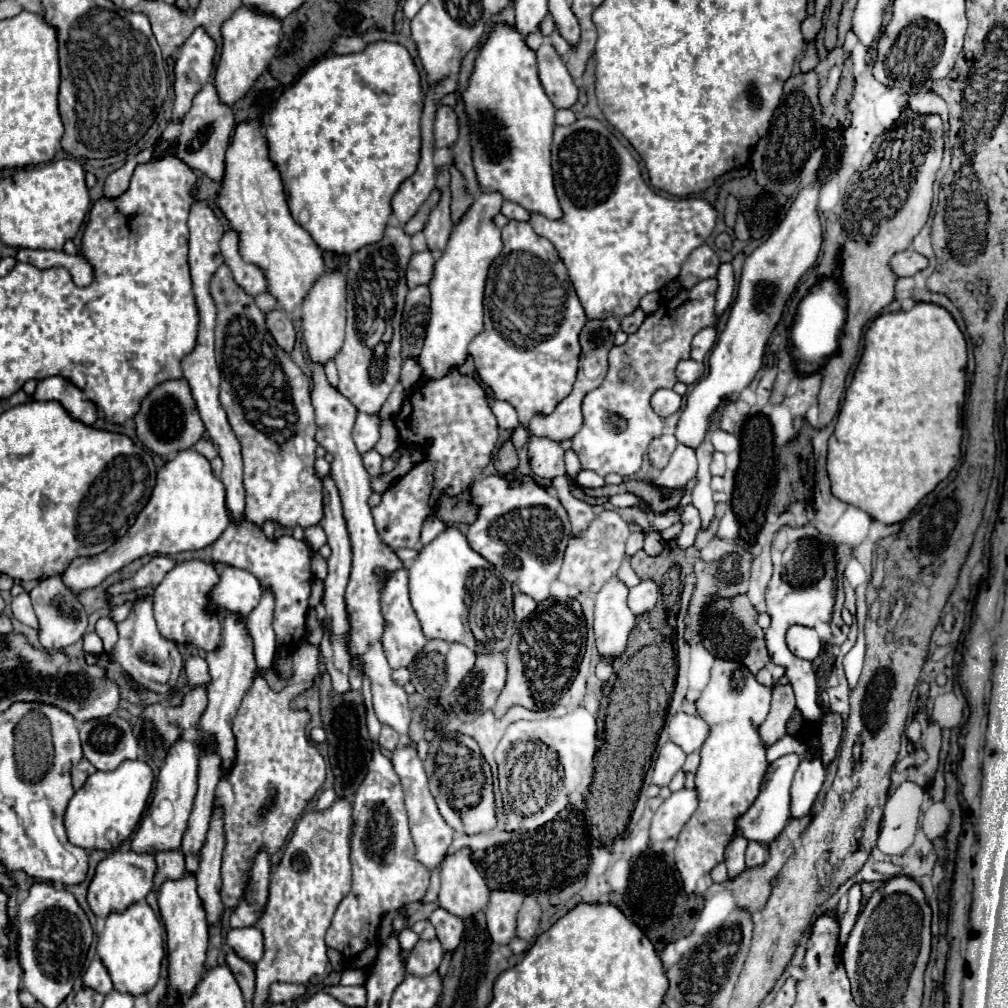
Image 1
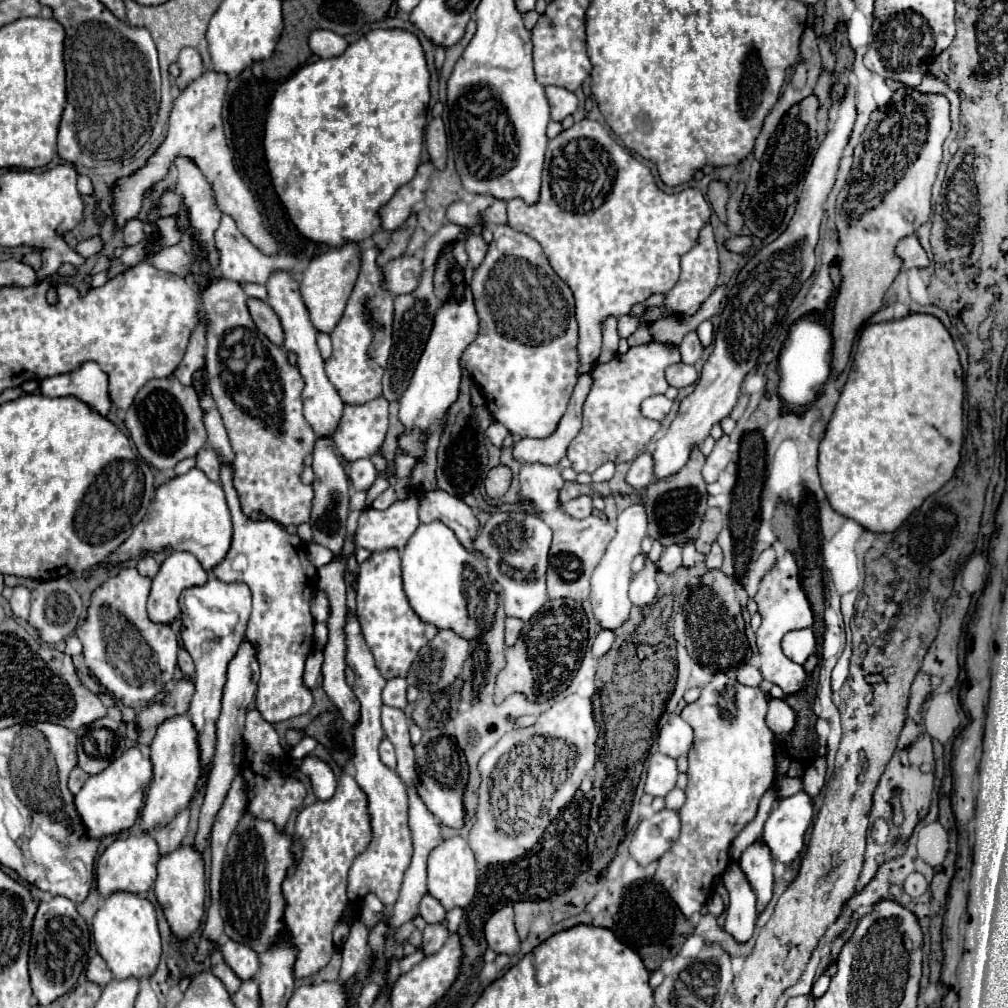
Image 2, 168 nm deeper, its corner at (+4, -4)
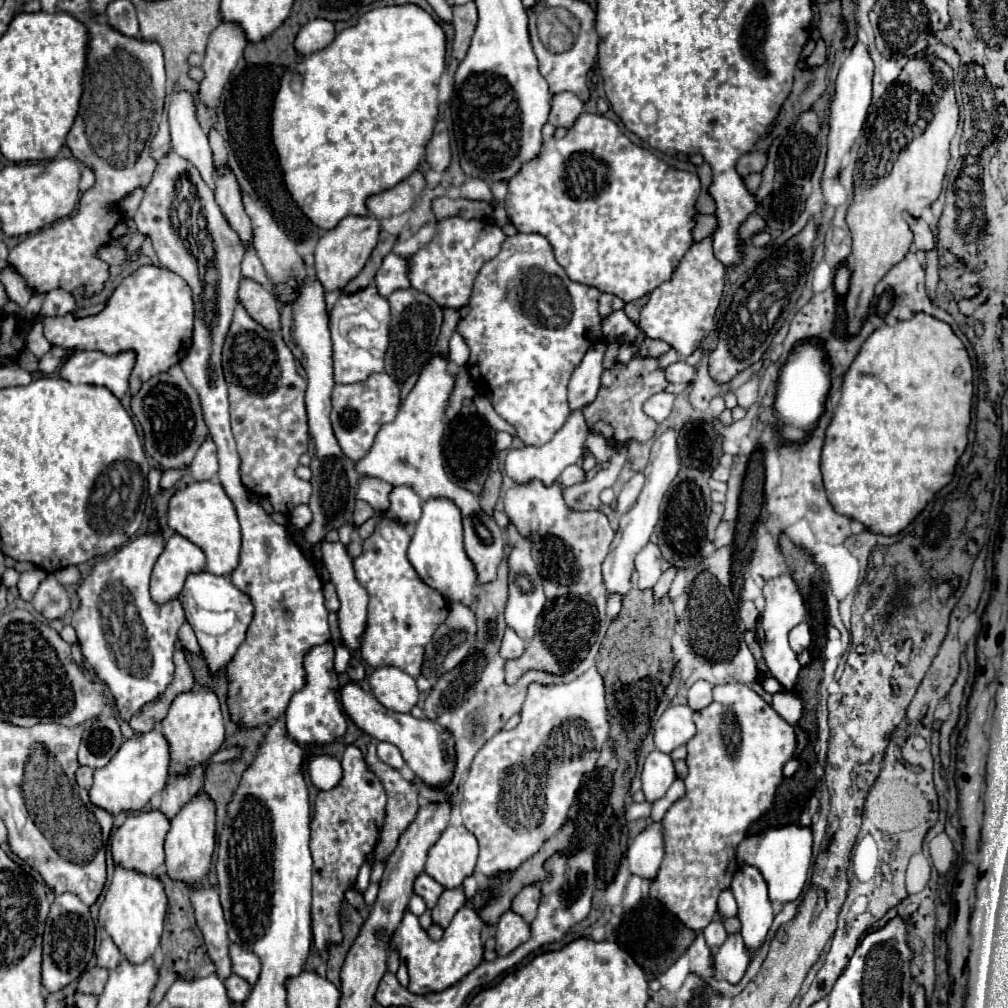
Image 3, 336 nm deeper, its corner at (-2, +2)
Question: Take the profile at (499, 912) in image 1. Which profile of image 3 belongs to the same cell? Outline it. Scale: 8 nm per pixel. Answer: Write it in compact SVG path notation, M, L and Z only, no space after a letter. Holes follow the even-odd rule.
M506 911L496 927L496 953L508 955L530 939L530 925L514 911Z

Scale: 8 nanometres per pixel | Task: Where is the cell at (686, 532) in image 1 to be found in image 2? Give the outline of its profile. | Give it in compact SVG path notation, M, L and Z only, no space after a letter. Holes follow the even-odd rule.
M672 545L668 549L664 549L664 555L662 559L658 561L658 569L662 573L674 573L678 567L682 565L682 549L678 545Z

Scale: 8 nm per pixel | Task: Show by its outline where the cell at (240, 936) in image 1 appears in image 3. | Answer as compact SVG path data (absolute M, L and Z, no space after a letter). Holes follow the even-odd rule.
M238 943L230 945L230 959L232 959L232 971L242 979L246 979L250 985L254 985L262 967L260 959L252 951L238 947Z

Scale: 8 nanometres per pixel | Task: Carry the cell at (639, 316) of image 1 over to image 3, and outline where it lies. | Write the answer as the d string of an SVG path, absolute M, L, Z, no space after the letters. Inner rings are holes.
M644 339L640 343L640 355L650 355L650 357L660 357L670 349L668 343L662 343L662 339Z

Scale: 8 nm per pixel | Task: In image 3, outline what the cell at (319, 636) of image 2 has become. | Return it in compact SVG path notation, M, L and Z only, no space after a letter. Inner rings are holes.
M336 643L334 645L334 667L336 667L336 671L338 673L344 673L346 671L346 665L348 665L348 661L350 661L350 651L348 651L348 647L346 645L342 645L342 643Z

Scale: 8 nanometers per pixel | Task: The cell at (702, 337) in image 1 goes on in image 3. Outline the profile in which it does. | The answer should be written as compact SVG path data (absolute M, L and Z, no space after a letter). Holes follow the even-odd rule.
M712 235L694 243L682 257L678 269L668 283L656 287L648 303L640 311L640 327L646 337L664 339L682 357L688 357L714 329L714 313L722 297L726 267L716 259L712 247Z

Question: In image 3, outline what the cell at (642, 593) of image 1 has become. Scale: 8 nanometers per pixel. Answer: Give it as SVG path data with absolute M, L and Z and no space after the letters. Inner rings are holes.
M648 543L636 557L636 571L638 571L638 589L652 589L662 575L662 553L658 545Z

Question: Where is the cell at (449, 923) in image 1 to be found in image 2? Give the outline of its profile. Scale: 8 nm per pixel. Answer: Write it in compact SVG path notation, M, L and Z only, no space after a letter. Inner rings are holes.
M426 893L420 899L420 917L428 923L432 921L444 921L446 919L446 909L442 907L442 903L438 899L434 899L430 893Z

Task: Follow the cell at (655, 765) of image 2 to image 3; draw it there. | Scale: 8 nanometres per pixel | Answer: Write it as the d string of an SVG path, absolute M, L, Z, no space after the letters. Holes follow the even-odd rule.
M652 751L646 757L644 769L642 769L642 789L646 793L646 801L654 803L660 797L666 795L668 787L676 779L676 769L674 769L674 759L668 753L662 751Z

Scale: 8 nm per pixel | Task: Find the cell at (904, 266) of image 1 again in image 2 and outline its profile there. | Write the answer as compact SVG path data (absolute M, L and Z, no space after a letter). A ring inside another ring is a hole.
M910 235L910 237L904 237L898 247L896 247L896 253L898 257L902 257L904 261L904 267L928 267L930 265L930 259L926 255L926 251L922 249L920 241L916 235Z

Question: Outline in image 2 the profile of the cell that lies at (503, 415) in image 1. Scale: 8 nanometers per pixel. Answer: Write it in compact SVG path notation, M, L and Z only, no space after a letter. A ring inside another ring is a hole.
M492 421L492 425L486 429L486 435L488 435L488 439L492 441L492 445L502 447L502 441L504 441L504 437L508 435L508 429L504 429L504 425L500 425L498 421Z

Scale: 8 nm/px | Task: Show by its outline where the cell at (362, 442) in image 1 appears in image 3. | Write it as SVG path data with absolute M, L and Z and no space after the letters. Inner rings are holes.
M376 373L368 381L362 383L352 383L352 385L334 385L332 393L332 427L334 435L348 459L354 463L370 451L374 445L374 435L378 435L380 427L394 421L400 405L400 389L398 385L386 375L386 373Z

